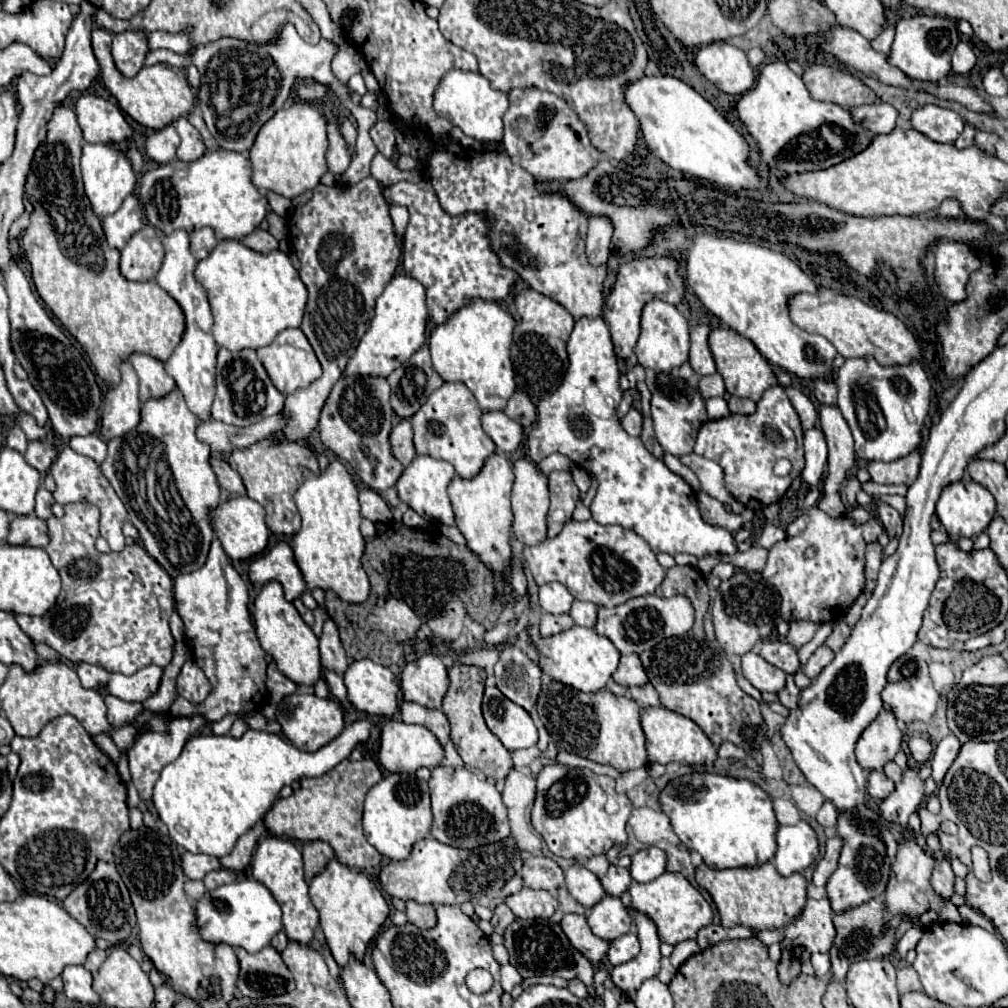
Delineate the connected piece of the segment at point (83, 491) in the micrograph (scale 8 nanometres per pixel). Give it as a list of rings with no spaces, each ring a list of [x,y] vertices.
[[[64,445],[64,449],[60,451],[58,459],[54,461],[54,465],[50,467],[50,473],[56,481],[56,489],[54,489],[54,499],[60,503],[60,505],[66,505],[66,503],[74,503],[74,501],[90,501],[94,505],[98,505],[100,509],[100,535],[108,541],[110,549],[112,551],[122,551],[126,547],[124,543],[124,533],[122,533],[122,525],[128,521],[128,511],[124,507],[124,503],[120,501],[120,497],[116,495],[116,491],[112,489],[110,481],[102,475],[100,471],[100,465],[86,457],[86,455],[78,455],[76,451],[72,451],[68,445]]]

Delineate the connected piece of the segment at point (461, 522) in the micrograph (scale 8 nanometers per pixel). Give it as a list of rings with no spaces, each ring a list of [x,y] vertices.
[[[494,451],[482,465],[480,473],[474,475],[472,479],[462,479],[454,477],[448,485],[448,495],[452,501],[452,509],[456,515],[456,527],[462,531],[462,535],[468,541],[468,547],[478,553],[478,557],[494,569],[498,587],[502,587],[502,577],[506,575],[508,567],[506,561],[512,557],[512,547],[510,547],[510,533],[512,533],[512,509],[510,509],[510,491],[514,483],[514,473],[510,459]]]

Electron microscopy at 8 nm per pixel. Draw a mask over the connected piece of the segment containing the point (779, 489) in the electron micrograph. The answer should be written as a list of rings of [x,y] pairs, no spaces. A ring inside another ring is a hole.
[[[772,387],[764,393],[762,401],[758,401],[758,409],[752,415],[728,415],[716,421],[706,421],[696,435],[694,453],[716,461],[722,467],[724,487],[732,493],[736,501],[752,511],[758,507],[762,509],[770,503],[780,501],[790,483],[804,469],[802,427],[798,413],[794,411],[784,389]],[[778,459],[788,459],[792,463],[792,471],[786,477],[778,477],[772,471]]]

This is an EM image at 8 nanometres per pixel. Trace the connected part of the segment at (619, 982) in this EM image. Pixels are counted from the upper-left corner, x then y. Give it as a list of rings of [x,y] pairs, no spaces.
[[[632,911],[632,919],[638,927],[638,941],[642,941],[642,951],[628,963],[616,965],[612,969],[612,981],[616,985],[616,993],[626,993],[626,995],[632,995],[642,981],[656,977],[662,959],[660,937],[654,921],[640,911]]]

